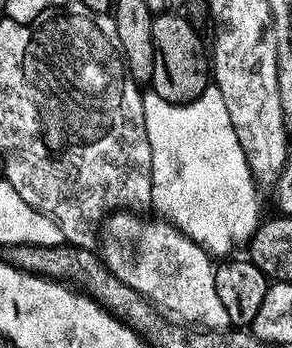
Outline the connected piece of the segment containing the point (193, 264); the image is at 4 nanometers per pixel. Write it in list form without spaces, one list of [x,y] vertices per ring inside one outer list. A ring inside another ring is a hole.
[[[118,211],[107,218],[102,233],[102,256],[109,271],[153,305],[189,326],[204,331],[229,328],[232,320],[226,315],[226,307],[222,307],[222,299],[218,299],[218,287],[214,287],[216,265],[210,254],[169,221],[144,220],[148,219],[127,211]]]

